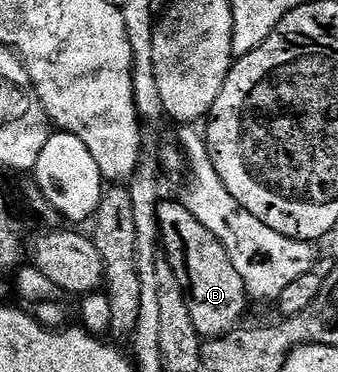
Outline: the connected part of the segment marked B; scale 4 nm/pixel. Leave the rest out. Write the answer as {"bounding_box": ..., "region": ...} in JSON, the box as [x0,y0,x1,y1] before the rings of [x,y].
{"bounding_box":[157,200,247,339],"region":[[[161,200],[157,208],[160,245],[169,250],[181,250],[185,265],[183,281],[189,295],[191,320],[202,339],[222,338],[242,325],[247,291],[242,276],[235,270],[223,244],[187,210],[181,200]]]}

